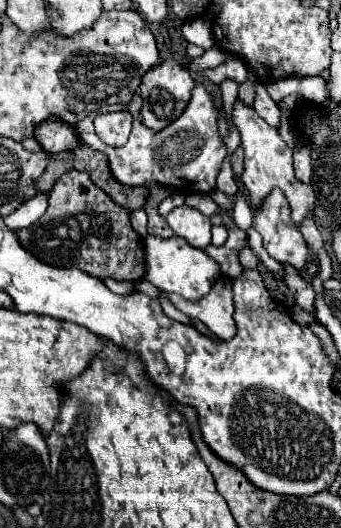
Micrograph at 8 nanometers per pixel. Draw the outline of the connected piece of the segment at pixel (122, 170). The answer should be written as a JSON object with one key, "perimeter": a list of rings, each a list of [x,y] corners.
{"perimeter":[[[227,55],[227,59],[219,67],[195,73],[195,87],[191,91],[191,101],[189,101],[187,109],[183,111],[183,115],[177,121],[173,121],[163,131],[151,131],[141,123],[139,95],[135,93],[127,105],[111,105],[111,111],[127,109],[133,115],[133,129],[131,129],[129,141],[123,147],[119,147],[119,149],[107,147],[95,135],[93,115],[81,119],[75,125],[77,133],[79,133],[79,141],[89,145],[95,151],[101,151],[103,155],[107,155],[109,171],[111,171],[113,179],[119,181],[121,185],[137,187],[137,185],[147,185],[147,183],[159,183],[163,187],[177,187],[177,191],[189,189],[189,193],[209,193],[215,189],[215,177],[217,177],[229,151],[219,137],[219,125],[217,125],[219,107],[215,105],[213,95],[207,91],[205,81],[219,87],[227,79],[233,79],[239,85],[247,81],[247,65],[243,65],[243,61],[239,61],[239,57]]]}

